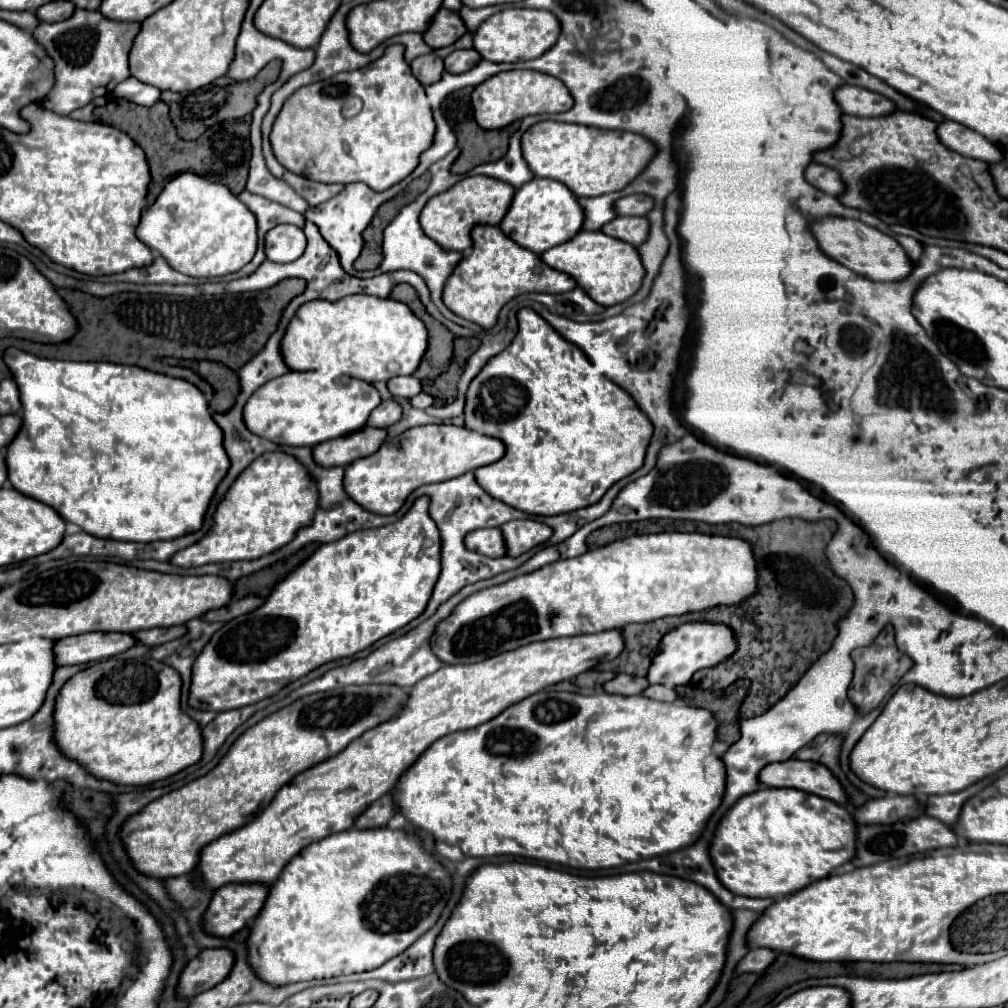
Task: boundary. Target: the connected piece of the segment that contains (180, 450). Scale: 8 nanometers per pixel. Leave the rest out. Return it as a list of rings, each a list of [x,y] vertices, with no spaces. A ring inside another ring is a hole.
[[[9,347],[3,353],[3,361],[13,375],[13,381],[17,383],[19,399],[21,399],[21,407],[23,407],[23,417],[21,417],[23,425],[17,431],[15,439],[7,445],[7,455],[5,455],[9,483],[13,485],[13,489],[53,507],[65,521],[75,523],[85,533],[89,533],[93,537],[101,537],[101,539],[149,543],[149,541],[175,539],[175,537],[201,529],[209,501],[211,501],[221,477],[229,469],[229,459],[223,449],[223,433],[215,425],[203,393],[195,385],[191,385],[183,379],[153,373],[153,371],[133,367],[133,365],[115,365],[115,363],[103,363],[103,361],[87,361],[87,363],[53,361],[53,359],[35,357],[31,353],[19,351],[15,347]]]

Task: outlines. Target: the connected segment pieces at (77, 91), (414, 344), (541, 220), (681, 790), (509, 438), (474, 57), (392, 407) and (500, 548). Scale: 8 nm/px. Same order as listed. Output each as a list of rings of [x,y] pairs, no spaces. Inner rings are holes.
[[[77,9],[65,21],[39,23],[33,37],[55,63],[55,85],[41,105],[53,113],[69,115],[71,111],[87,105],[91,99],[113,93],[113,89],[131,75],[127,55],[139,27],[139,23],[111,21],[99,11],[85,9]]]
[[[347,295],[339,301],[311,301],[297,309],[281,339],[281,353],[291,371],[323,371],[335,377],[347,375],[367,383],[387,381],[397,375],[413,375],[427,349],[427,329],[405,303],[373,295]]]
[[[531,179],[515,191],[513,203],[501,221],[501,231],[517,245],[541,255],[543,251],[575,237],[583,225],[583,209],[575,195],[559,181],[553,179]]]
[[[539,691],[523,701],[507,707],[503,713],[493,717],[479,727],[467,731],[455,731],[437,739],[421,757],[397,779],[395,785],[395,805],[401,815],[413,825],[419,833],[429,833],[435,841],[447,845],[459,845],[463,855],[473,857],[491,857],[491,855],[521,855],[539,861],[551,861],[559,865],[569,865],[575,869],[609,869],[621,867],[625,863],[667,855],[677,849],[691,845],[703,831],[707,819],[717,809],[721,793],[725,789],[725,765],[713,755],[711,745],[715,741],[717,721],[711,711],[689,705],[673,705],[647,699],[643,695],[623,697],[609,695],[605,691],[595,695],[579,693],[561,693],[561,691]]]
[[[521,309],[517,321],[519,331],[511,345],[485,363],[465,393],[465,427],[505,443],[505,455],[497,463],[479,467],[475,479],[493,499],[529,515],[559,515],[589,507],[597,503],[613,483],[643,465],[653,425],[629,393],[595,373],[585,353],[565,341],[533,309]]]
[[[475,49],[453,51],[451,55],[445,57],[445,71],[447,71],[447,73],[465,73],[465,71],[469,71],[473,65],[477,65],[479,59],[481,59],[481,55],[479,55]]]
[[[391,399],[383,401],[377,409],[367,419],[367,427],[377,427],[377,429],[387,429],[389,425],[397,423],[401,419],[401,407]]]
[[[477,529],[465,537],[465,547],[469,551],[487,555],[487,557],[503,557],[505,541],[499,529]]]

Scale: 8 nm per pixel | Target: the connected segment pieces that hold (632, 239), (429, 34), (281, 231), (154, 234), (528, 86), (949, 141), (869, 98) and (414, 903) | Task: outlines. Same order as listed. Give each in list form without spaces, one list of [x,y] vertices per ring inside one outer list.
[[[615,217],[607,225],[603,225],[601,231],[633,247],[639,247],[647,239],[649,221],[645,217]]]
[[[441,7],[433,17],[433,23],[429,25],[429,29],[423,33],[423,39],[431,49],[439,49],[455,43],[463,33],[467,33],[467,29],[459,13],[453,13]]]
[[[277,225],[265,235],[265,255],[273,263],[291,263],[305,251],[305,233],[295,225]]]
[[[179,173],[163,187],[155,203],[141,215],[135,235],[153,253],[165,257],[175,271],[199,279],[235,273],[257,251],[253,213],[225,185],[205,181],[193,173]]]
[[[505,71],[477,85],[471,93],[471,103],[475,121],[481,129],[503,129],[527,115],[567,111],[573,107],[573,97],[565,85],[551,75],[543,75],[539,71]]]
[[[943,121],[937,127],[937,135],[941,139],[941,143],[965,157],[973,157],[985,163],[997,163],[1003,159],[1003,153],[997,145],[993,145],[991,141],[987,141],[981,133],[955,123],[955,121]]]
[[[841,85],[833,95],[835,103],[843,109],[843,113],[849,115],[877,117],[881,113],[889,113],[889,109],[895,109],[895,105],[887,97],[855,85]]]
[[[381,827],[381,829],[365,829],[365,831],[349,829],[343,833],[329,835],[321,841],[305,847],[301,853],[297,853],[297,857],[293,857],[293,861],[289,861],[289,865],[283,869],[281,877],[269,887],[265,905],[259,911],[259,915],[253,919],[253,925],[251,925],[251,931],[247,937],[247,963],[251,965],[253,973],[261,981],[265,981],[273,987],[283,987],[283,985],[311,981],[311,979],[331,979],[331,977],[339,977],[339,975],[351,975],[351,973],[363,973],[363,971],[377,969],[391,957],[403,953],[411,943],[415,943],[425,931],[429,931],[435,925],[435,921],[439,919],[439,915],[445,907],[449,891],[451,891],[451,877],[443,869],[443,865],[437,859],[433,859],[427,851],[423,851],[421,843],[415,837],[405,835],[403,831],[391,831],[387,827]]]

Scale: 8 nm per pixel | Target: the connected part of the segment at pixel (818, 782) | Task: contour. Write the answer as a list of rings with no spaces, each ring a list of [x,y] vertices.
[[[799,759],[769,763],[761,769],[759,783],[767,787],[793,787],[805,793],[831,799],[835,803],[845,803],[845,793],[841,785],[821,763]]]

